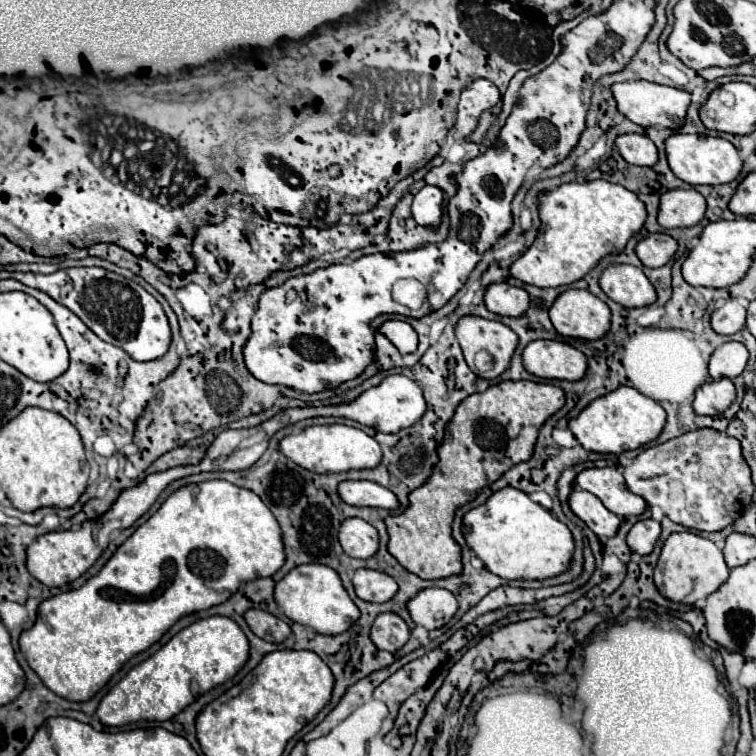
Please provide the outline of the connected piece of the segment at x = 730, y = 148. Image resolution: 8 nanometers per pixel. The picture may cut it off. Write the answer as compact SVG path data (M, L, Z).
M676 133L666 141L666 155L670 169L676 173L676 177L690 185L724 185L734 181L742 171L742 159L738 155L738 149L722 137Z

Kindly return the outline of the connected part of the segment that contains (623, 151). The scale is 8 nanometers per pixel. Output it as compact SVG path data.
M626 133L616 139L616 147L620 155L630 163L630 165L644 165L652 167L658 161L658 149L648 137L636 135L636 133Z

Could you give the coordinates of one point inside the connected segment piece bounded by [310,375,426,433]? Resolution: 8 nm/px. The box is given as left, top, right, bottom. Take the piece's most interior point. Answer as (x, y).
(397, 403)

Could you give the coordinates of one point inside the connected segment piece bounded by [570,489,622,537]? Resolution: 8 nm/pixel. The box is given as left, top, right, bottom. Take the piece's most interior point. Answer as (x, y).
(588, 507)

